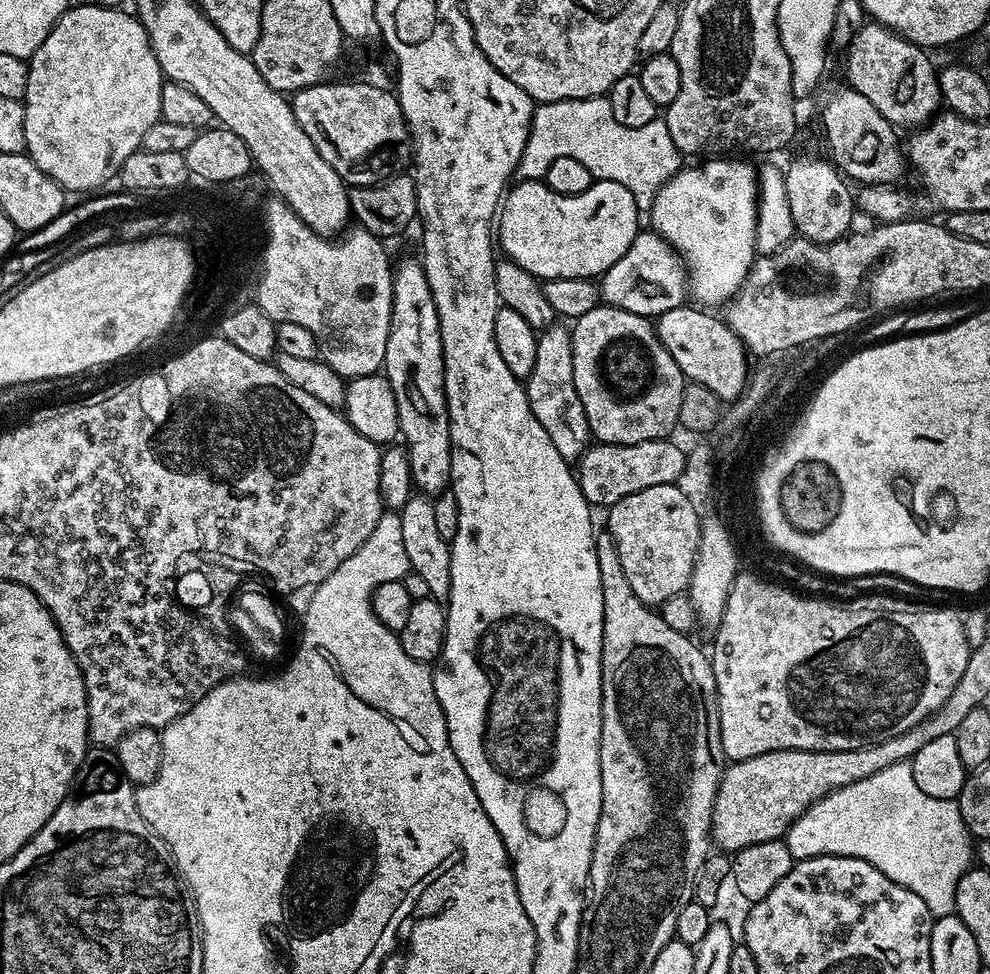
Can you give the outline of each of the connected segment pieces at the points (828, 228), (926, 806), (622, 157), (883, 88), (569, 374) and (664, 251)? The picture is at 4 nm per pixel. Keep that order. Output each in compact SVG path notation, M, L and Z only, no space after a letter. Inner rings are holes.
M800 156L789 168L783 169L786 182L786 198L790 198L790 215L794 218L794 226L801 237L810 242L819 244L832 244L835 240L842 239L849 231L848 223L852 220L854 212L854 192L851 192L849 181L845 179L839 168L831 159L819 160L816 156Z
M907 760L886 766L886 770L878 770L878 774L870 774L870 778L862 778L860 782L850 782L850 786L842 786L811 804L788 827L786 843L796 862L815 856L849 856L870 862L870 866L882 870L886 878L918 894L936 918L955 913L958 882L974 860L974 840L962 818L959 803L935 800L930 794L922 794Z
M604 96L540 104L533 111L528 141L522 150L518 167L519 175L526 180L543 181L546 170L550 170L550 165L557 158L575 158L578 162L582 162L582 166L590 170L593 181L609 180L618 182L618 186L626 186L626 190L634 194L636 209L641 214L651 213L658 190L662 190L664 183L682 167L682 153L678 150L678 146L674 146L674 138L670 138L670 130L664 125L663 119L657 118L646 122L646 126L641 128L622 126L622 122L614 119L614 110L610 110L610 102Z
M866 22L858 34L854 34L846 55L844 72L848 75L847 83L897 129L915 130L941 111L938 68L932 65L928 57L931 55L919 44L911 44L878 23Z
M557 322L539 333L538 358L534 358L534 370L526 377L526 391L534 418L542 422L542 430L546 430L550 442L558 446L558 454L566 461L576 462L593 443L594 437L582 410L582 398L578 398L578 390L574 390L572 333L562 324Z
M641 230L636 233L630 250L622 254L622 258L618 258L618 262L614 262L614 266L610 266L610 270L599 277L598 287L601 301L607 307L655 318L666 310L674 310L685 303L685 266L671 244L666 243L655 230Z

